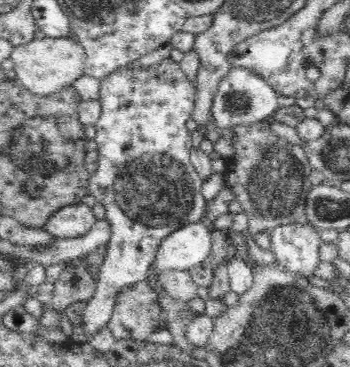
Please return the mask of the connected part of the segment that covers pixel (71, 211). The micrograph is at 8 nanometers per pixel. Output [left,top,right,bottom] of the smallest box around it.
[44,203,96,237]

